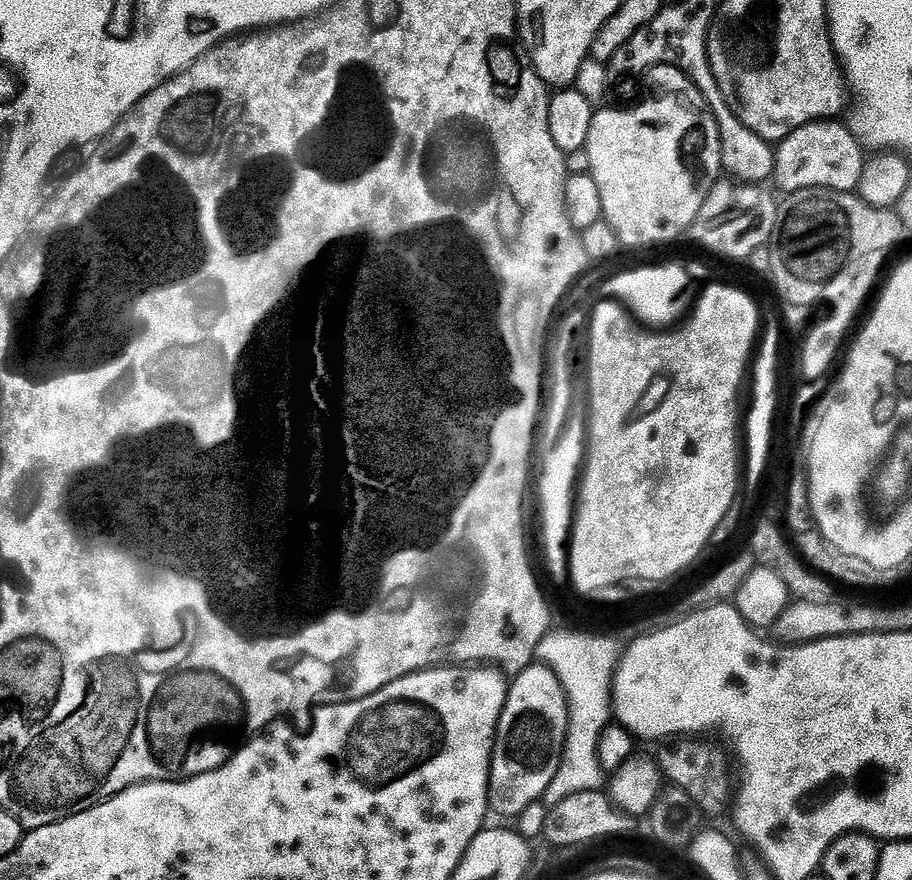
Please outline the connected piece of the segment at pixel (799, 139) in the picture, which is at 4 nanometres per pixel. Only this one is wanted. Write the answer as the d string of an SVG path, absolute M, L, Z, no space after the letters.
M840 122L807 124L791 132L786 139L779 141L775 149L774 184L781 188L781 193L791 194L807 188L833 188L835 192L855 193L859 189L862 170L866 163L865 149L845 125L843 128L836 123Z

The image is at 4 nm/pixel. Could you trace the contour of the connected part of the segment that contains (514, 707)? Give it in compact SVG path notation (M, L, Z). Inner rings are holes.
M536 662L525 672L515 673L508 697L496 727L496 744L492 747L492 769L488 772L488 807L505 818L517 818L526 806L539 801L557 773L564 757L568 733L568 695L562 690L551 668Z

